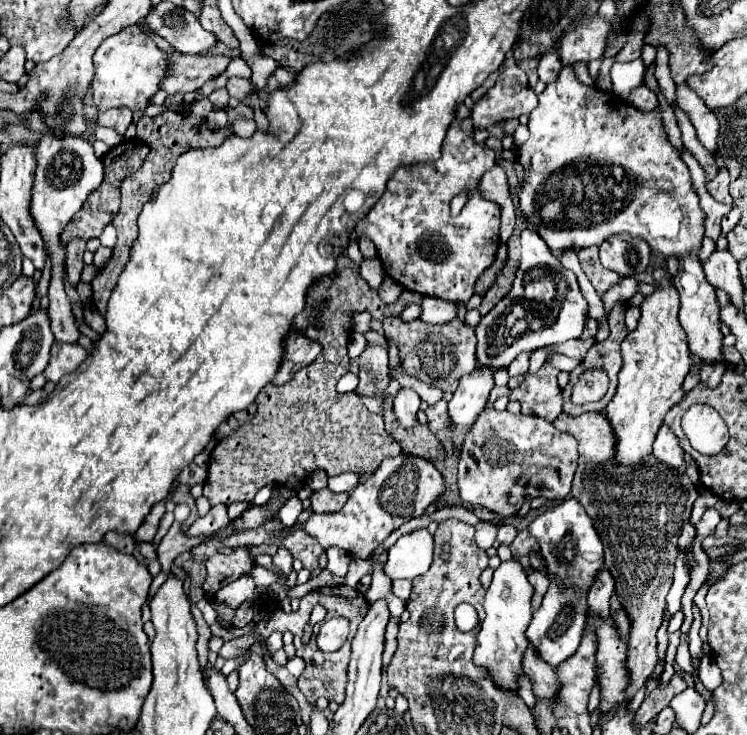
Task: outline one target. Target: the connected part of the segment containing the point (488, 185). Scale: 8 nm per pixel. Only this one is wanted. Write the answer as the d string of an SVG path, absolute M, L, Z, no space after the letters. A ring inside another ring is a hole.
M495 165L493 169L489 169L483 175L483 179L479 183L479 193L481 193L481 197L499 205L499 209L501 209L501 241L505 243L511 237L513 227L515 227L515 207L511 201L509 185L507 185L507 175L501 165Z

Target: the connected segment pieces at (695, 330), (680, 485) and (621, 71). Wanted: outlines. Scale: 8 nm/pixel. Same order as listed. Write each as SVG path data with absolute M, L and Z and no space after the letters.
M571 65L563 67L557 81L549 83L537 99L539 103L529 113L527 125L531 137L519 147L517 155L517 161L525 169L525 181L519 187L519 207L523 215L535 225L537 233L551 251L591 247L599 245L611 235L631 233L633 237L645 239L649 247L663 257L679 257L679 273L673 283L681 299L679 321L687 333L689 349L701 361L721 363L723 333L719 329L721 319L715 299L715 287L707 283L703 265L697 259L697 251L703 241L705 215L699 207L699 197L693 189L689 169L667 139L661 123L661 107L649 113L637 111L629 103L621 101L615 93L583 85L575 77Z
M561 413L553 421L553 425L561 431L571 433L577 439L581 451L581 463L577 463L571 495L585 507L587 515L593 519L593 525L605 547L605 567L611 571L615 579L615 593L619 595L619 601L631 619L629 657L627 657L627 667L631 675L631 685L627 689L627 695L631 699L633 693L645 683L645 679L651 677L657 663L657 631L663 623L665 595L673 583L677 537L681 535L683 525L689 521L693 501L697 499L699 493L683 469L673 471L673 467L665 463L657 463L653 455L645 457L641 463L635 465L619 465L615 461L615 435L605 413L583 413L579 417Z
M641 59L629 63L615 63L611 67L613 91L617 95L627 95L631 89L643 85L643 75L645 75L645 65Z

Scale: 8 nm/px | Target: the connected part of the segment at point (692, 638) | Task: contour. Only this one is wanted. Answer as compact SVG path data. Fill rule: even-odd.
M693 605L693 611L695 611L695 623L689 631L689 651L691 651L691 657L695 657L697 661L703 659L703 645L701 645L701 639L699 639L699 627L701 627L701 613L697 609L697 605Z

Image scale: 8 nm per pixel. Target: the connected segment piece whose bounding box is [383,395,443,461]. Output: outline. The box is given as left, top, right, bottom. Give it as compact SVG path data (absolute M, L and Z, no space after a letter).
M389 395L383 397L383 421L385 421L385 429L401 443L403 453L417 455L417 457L423 457L423 459L429 459L429 461L441 459L443 457L443 447L435 439L435 435L427 429L427 425L417 423L417 427L413 427L413 431L405 431L397 423L391 401L393 401L393 397L389 397Z

